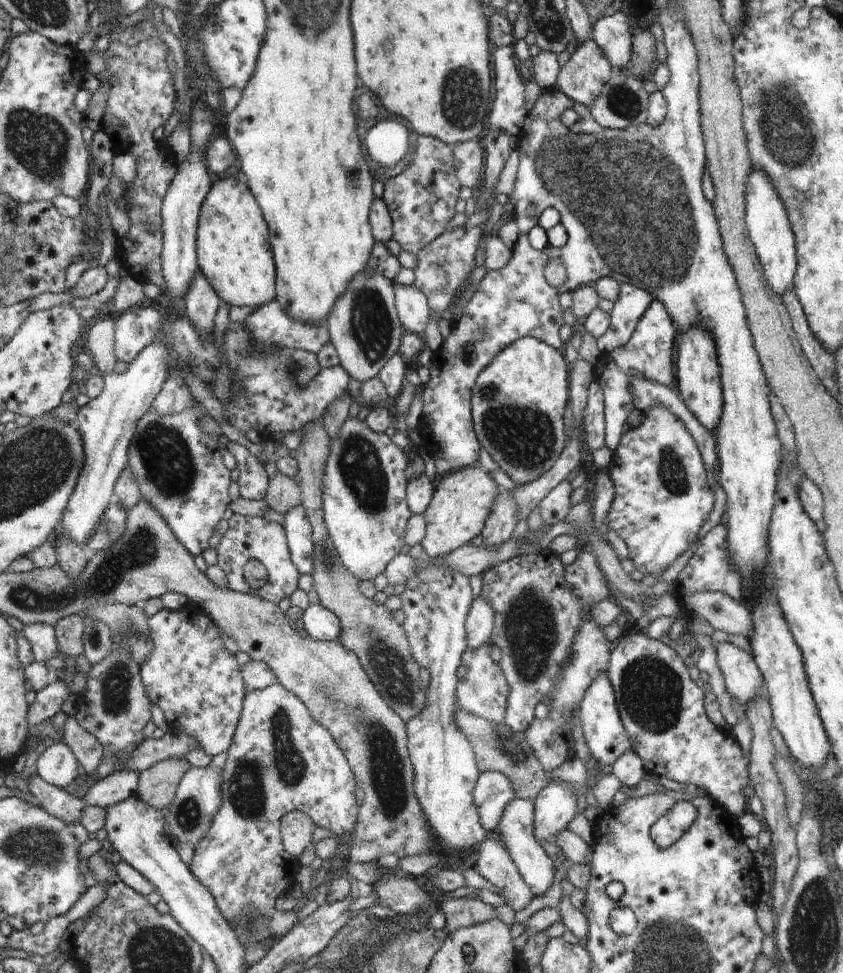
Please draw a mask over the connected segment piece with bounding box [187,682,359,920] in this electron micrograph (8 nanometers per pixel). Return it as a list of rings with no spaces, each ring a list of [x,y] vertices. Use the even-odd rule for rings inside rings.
[[[275,682],[266,688],[259,691],[249,691],[245,696],[244,706],[242,707],[241,717],[238,721],[233,744],[227,750],[227,761],[225,767],[220,770],[221,772],[221,805],[216,813],[216,816],[212,819],[209,831],[206,833],[203,839],[199,840],[199,843],[195,844],[194,856],[188,868],[193,872],[193,875],[210,891],[213,896],[216,908],[222,913],[223,917],[228,920],[238,916],[240,911],[244,908],[253,907],[258,910],[270,910],[276,908],[276,900],[280,896],[281,892],[289,893],[289,891],[297,883],[296,874],[302,867],[300,862],[296,860],[292,855],[289,855],[283,848],[283,842],[281,839],[281,818],[290,811],[302,811],[306,813],[315,824],[316,827],[322,826],[326,830],[330,830],[332,834],[335,834],[336,838],[352,833],[355,830],[355,824],[357,821],[357,814],[359,811],[358,802],[356,802],[356,796],[354,795],[355,788],[357,786],[356,779],[342,749],[336,744],[336,741],[332,738],[329,730],[323,727],[313,719],[313,716],[309,713],[305,704],[302,704],[298,697],[295,697],[292,692],[286,690],[280,683]]]

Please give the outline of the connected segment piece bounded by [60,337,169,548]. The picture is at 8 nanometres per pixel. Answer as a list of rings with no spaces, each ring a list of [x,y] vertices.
[[[157,339],[142,349],[126,372],[104,375],[105,385],[100,396],[79,407],[73,423],[83,442],[84,462],[60,526],[64,527],[62,535],[80,547],[86,547],[85,542],[93,535],[103,512],[114,502],[113,488],[122,470],[128,466],[130,441],[137,430],[137,422],[151,410],[154,397],[169,376],[168,351],[165,339]]]

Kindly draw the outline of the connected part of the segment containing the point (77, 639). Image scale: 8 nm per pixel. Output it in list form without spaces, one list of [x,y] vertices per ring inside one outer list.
[[[72,615],[54,624],[58,650],[63,657],[83,654],[83,615]]]

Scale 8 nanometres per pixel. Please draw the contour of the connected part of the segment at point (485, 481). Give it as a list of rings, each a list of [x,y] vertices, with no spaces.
[[[481,465],[461,468],[444,476],[423,514],[426,523],[426,536],[421,542],[424,555],[430,559],[438,559],[468,545],[472,538],[481,534],[494,499],[501,490],[502,487],[492,480]]]

